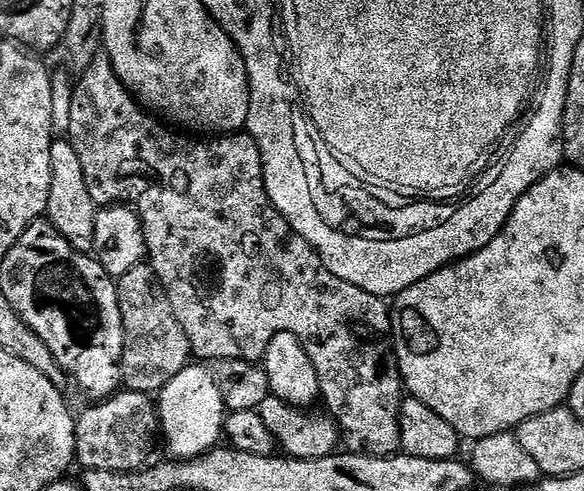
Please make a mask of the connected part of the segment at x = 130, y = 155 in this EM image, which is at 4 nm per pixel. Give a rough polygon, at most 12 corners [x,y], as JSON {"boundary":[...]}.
{"boundary":[[105,54],[65,117],[130,206],[196,361],[291,332],[346,451],[393,456],[389,304],[271,205],[246,134],[198,139]]}

